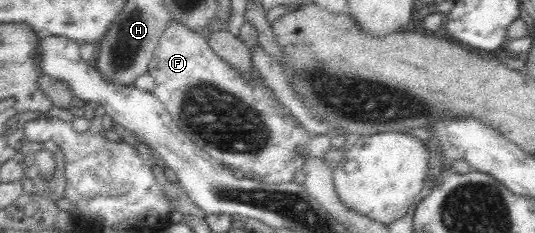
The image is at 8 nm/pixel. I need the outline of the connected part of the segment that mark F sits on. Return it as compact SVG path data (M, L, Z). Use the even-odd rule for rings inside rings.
M172 19L167 24L165 34L159 39L147 73L156 82L153 96L165 105L179 129L217 163L245 178L256 179L262 183L282 185L293 182L298 173L305 172L303 166L306 155L302 150L307 148L314 136L305 130L290 111L274 97L274 93L263 81L258 69L256 67L253 69L255 72L251 76L235 70L234 66L227 64L207 44L203 35Z

